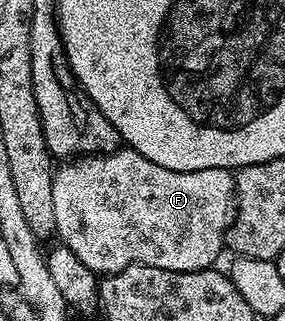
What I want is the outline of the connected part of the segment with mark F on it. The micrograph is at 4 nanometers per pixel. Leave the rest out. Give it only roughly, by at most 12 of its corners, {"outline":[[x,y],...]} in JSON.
{"outline":[[134,149],[56,166],[56,236],[92,273],[210,268],[237,182]]}

